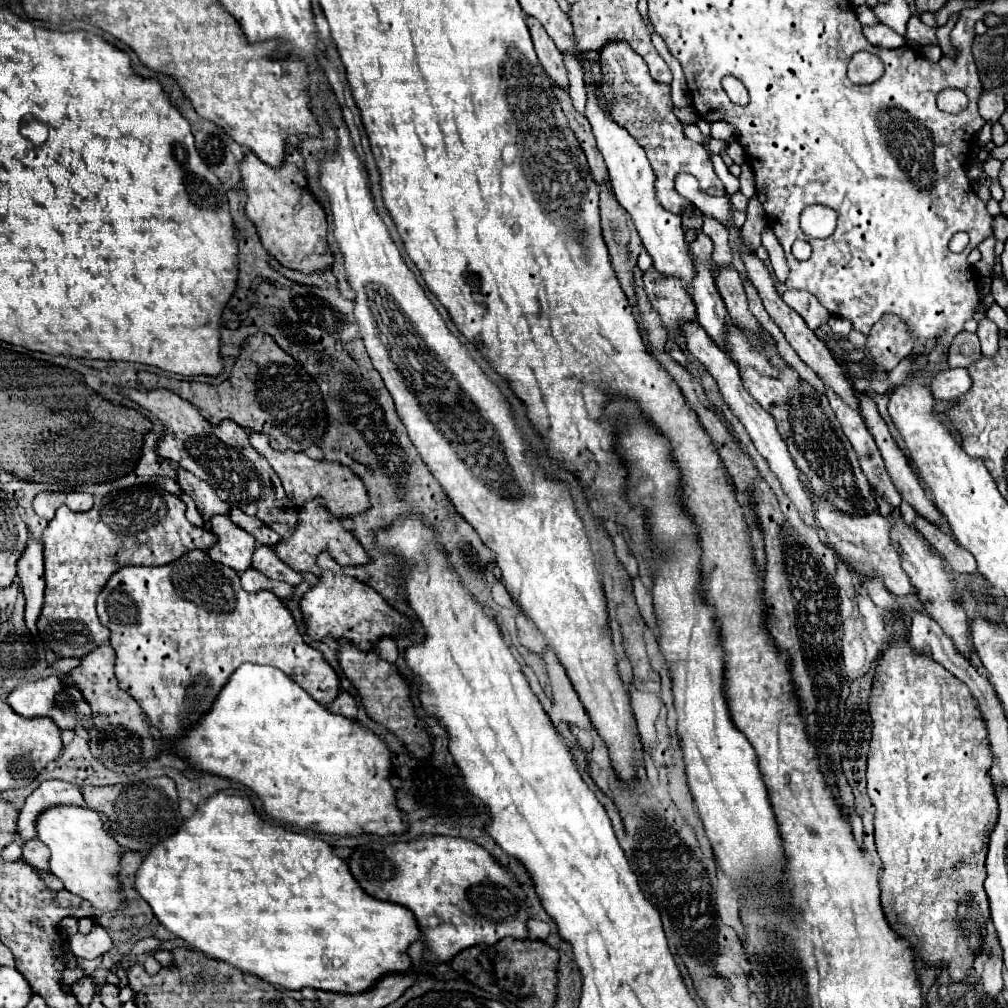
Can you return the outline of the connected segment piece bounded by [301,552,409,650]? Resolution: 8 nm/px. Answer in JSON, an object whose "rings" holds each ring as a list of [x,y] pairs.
{"rings":[[[321,552],[317,558],[321,570],[319,582],[311,586],[301,598],[301,614],[307,626],[307,636],[311,640],[325,638],[345,638],[359,650],[375,648],[375,642],[383,636],[395,636],[403,628],[409,628],[409,620],[395,612],[371,586],[359,582],[357,578],[345,576],[341,566],[327,554]]]}

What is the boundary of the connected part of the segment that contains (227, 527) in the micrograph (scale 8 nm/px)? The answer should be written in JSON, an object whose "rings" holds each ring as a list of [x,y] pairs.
{"rings":[[[223,514],[213,516],[211,532],[217,534],[217,542],[207,550],[213,562],[221,562],[235,572],[243,572],[251,566],[251,552],[255,548],[253,536],[249,536]]]}

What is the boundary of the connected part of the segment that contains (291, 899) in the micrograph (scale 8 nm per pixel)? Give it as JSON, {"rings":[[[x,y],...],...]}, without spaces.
{"rings":[[[233,788],[221,790],[219,794],[209,798],[205,804],[197,806],[195,814],[183,820],[183,824],[177,828],[177,834],[171,834],[157,846],[149,848],[139,870],[135,872],[135,890],[153,908],[157,920],[169,932],[183,938],[205,956],[227,962],[241,972],[255,974],[261,980],[273,986],[283,986],[287,990],[301,990],[301,988],[311,986],[311,988],[321,988],[329,992],[345,992],[345,994],[365,992],[377,982],[377,978],[381,978],[387,972],[405,972],[411,966],[411,960],[407,956],[407,946],[419,938],[419,928],[413,914],[399,904],[373,900],[369,894],[365,894],[361,886],[355,882],[355,878],[349,874],[347,864],[333,854],[333,848],[327,842],[309,838],[309,835],[305,833],[292,832],[281,826],[269,826],[261,822],[261,818],[255,814],[251,806],[251,798],[245,792],[233,790]]]}

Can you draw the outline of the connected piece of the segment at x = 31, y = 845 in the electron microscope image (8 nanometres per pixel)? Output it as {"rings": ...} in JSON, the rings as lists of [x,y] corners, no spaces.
{"rings":[[[38,839],[23,844],[23,858],[39,870],[49,872],[49,856],[49,849]]]}

